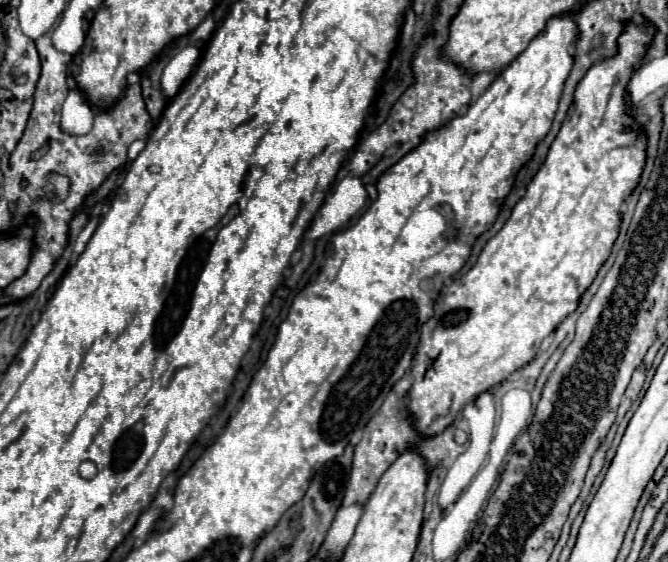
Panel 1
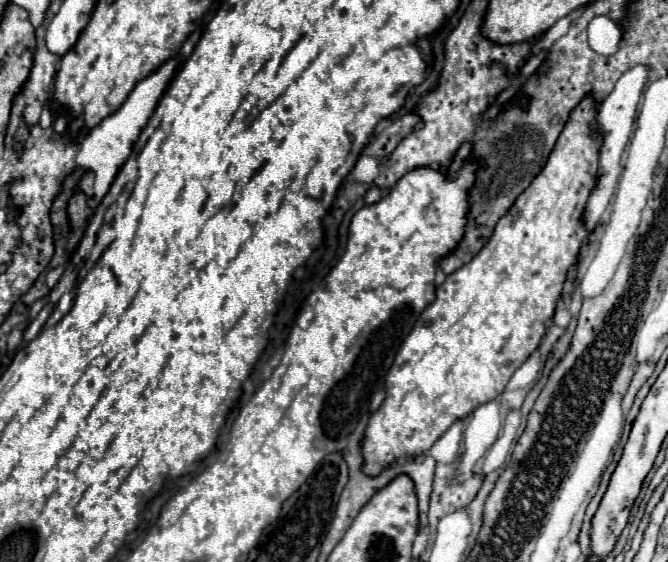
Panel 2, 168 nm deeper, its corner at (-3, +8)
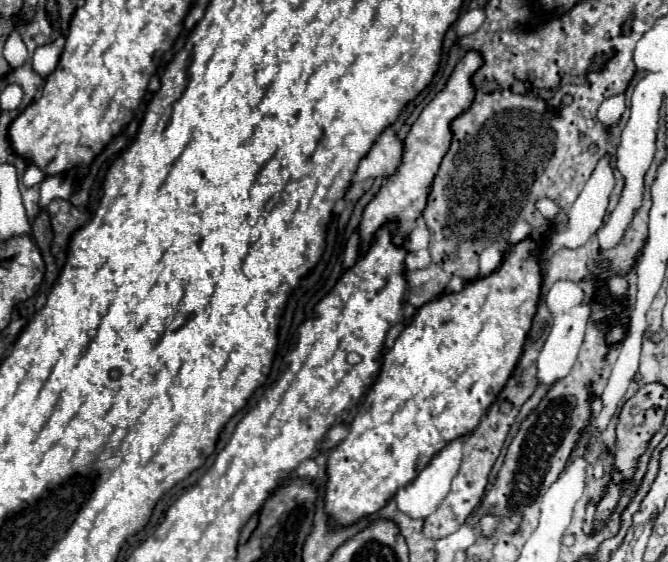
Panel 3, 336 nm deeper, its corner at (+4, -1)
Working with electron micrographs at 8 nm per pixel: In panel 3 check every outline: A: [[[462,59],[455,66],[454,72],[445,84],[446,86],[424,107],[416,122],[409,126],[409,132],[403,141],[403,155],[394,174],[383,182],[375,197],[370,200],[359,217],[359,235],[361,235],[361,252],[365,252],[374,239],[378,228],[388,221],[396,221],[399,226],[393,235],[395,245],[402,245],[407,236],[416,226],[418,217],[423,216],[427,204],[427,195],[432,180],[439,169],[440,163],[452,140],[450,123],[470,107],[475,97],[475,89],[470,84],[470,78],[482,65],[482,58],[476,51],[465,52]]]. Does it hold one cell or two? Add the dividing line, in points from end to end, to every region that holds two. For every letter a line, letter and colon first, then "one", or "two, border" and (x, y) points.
A: one

